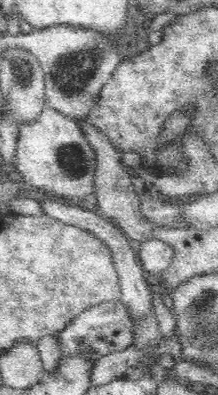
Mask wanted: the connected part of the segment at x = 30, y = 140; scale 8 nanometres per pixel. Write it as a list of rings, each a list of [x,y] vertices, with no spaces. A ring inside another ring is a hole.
[[[46,105],[36,122],[20,125],[16,159],[17,172],[29,188],[70,203],[93,204],[96,153],[82,127],[69,116]]]

